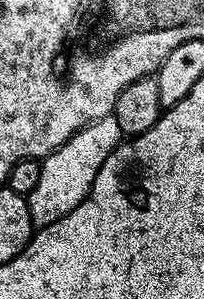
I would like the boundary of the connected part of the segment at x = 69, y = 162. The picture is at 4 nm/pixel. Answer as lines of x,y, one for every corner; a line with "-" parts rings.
113,115
86,125
72,139
68,139
56,151
41,158
40,180
32,187
29,195
30,214
35,226
51,225
56,219
64,219
68,211
75,209
88,194
104,159
123,140
120,123
116,123

